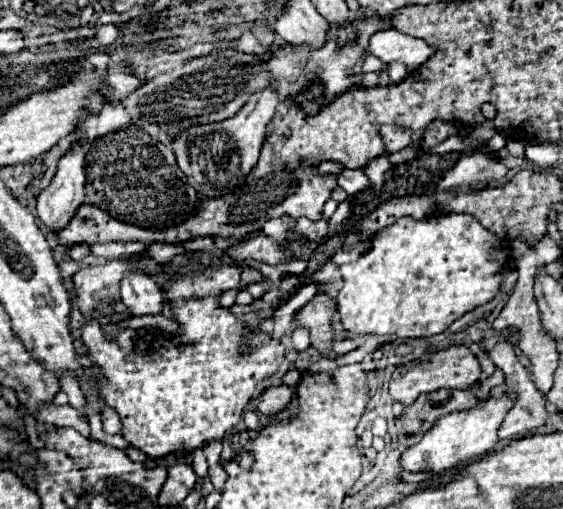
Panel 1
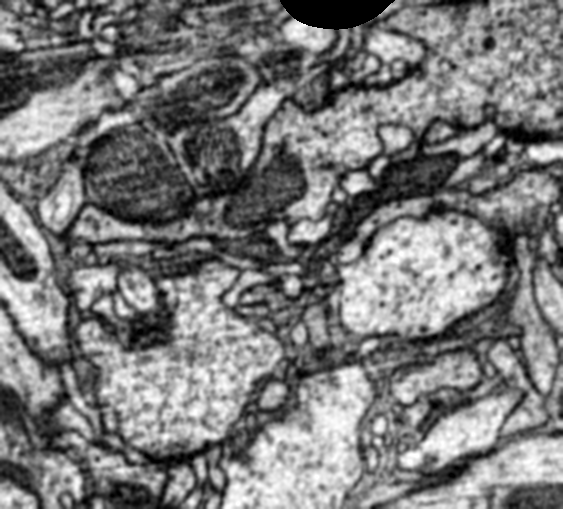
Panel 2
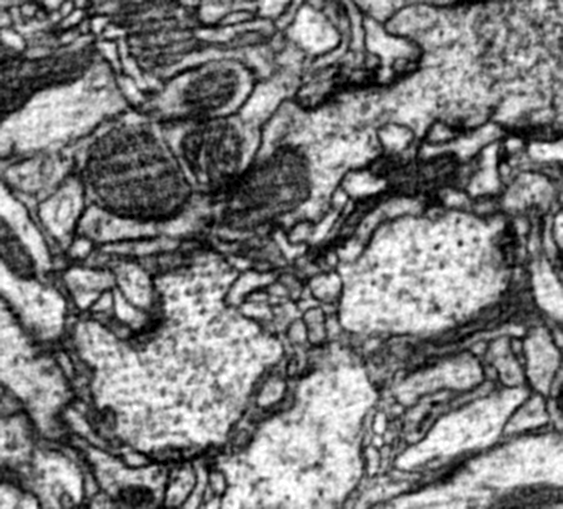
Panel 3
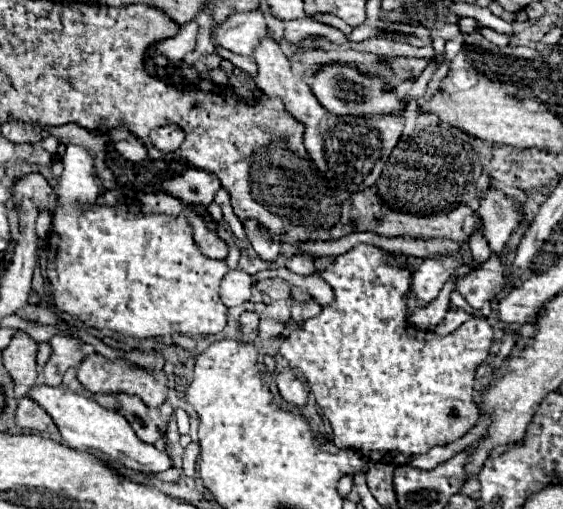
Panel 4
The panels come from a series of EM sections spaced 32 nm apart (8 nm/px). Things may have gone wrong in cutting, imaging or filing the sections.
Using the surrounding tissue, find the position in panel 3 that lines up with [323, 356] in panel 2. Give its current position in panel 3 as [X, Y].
[323, 356]

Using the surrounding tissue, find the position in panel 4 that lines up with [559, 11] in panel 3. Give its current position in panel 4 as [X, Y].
[3, 11]

